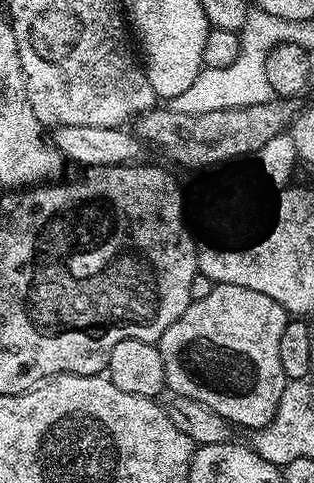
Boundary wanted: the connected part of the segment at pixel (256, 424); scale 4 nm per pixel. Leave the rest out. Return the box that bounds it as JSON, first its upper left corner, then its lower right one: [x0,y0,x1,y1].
[156,283,288,432]

